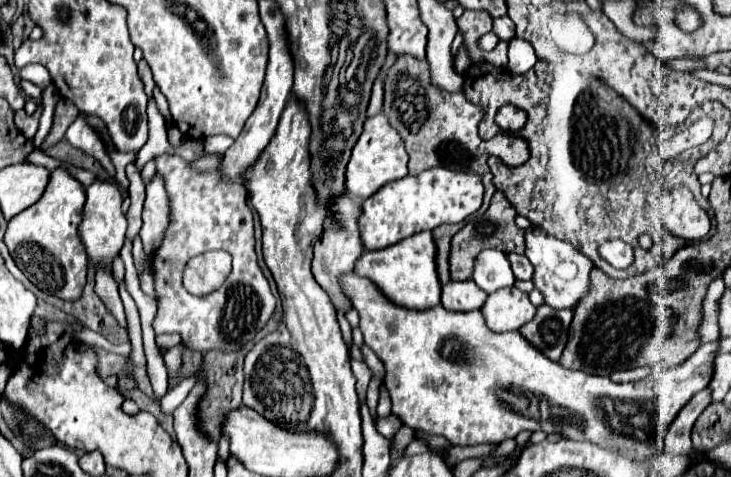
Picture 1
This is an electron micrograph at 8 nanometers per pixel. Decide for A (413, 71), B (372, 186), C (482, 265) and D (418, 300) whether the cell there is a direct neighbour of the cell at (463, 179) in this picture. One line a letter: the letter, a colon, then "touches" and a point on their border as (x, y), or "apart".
A: touches (457, 170)
B: touches (384, 185)
C: apart
D: touches (401, 240)

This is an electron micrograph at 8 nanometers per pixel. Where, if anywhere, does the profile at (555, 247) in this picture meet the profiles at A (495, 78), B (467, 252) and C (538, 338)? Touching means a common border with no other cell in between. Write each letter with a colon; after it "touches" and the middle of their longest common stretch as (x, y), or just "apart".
A: touches (565, 241)
B: touches (524, 242)
C: touches (557, 309)

